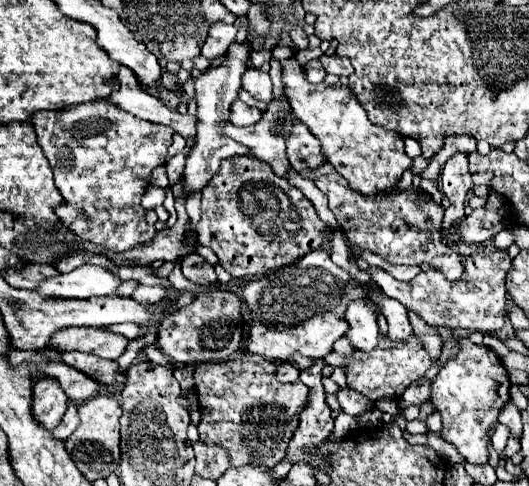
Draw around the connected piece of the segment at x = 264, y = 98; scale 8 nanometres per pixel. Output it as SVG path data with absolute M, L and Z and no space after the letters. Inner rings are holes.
M245 70L243 78L241 78L241 86L255 98L255 100L261 100L265 104L271 102L271 90L273 90L273 84L271 84L271 78L269 74L261 72L261 70Z

